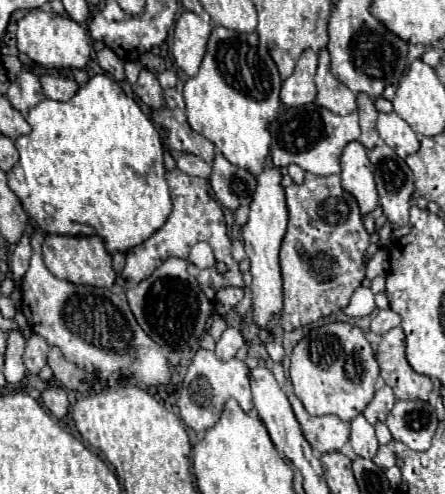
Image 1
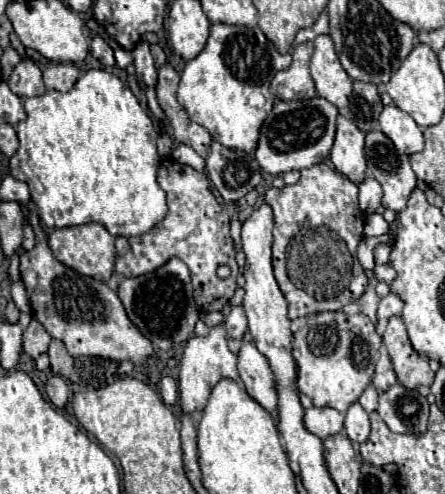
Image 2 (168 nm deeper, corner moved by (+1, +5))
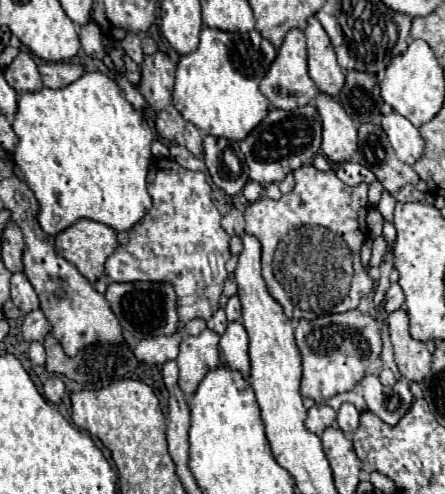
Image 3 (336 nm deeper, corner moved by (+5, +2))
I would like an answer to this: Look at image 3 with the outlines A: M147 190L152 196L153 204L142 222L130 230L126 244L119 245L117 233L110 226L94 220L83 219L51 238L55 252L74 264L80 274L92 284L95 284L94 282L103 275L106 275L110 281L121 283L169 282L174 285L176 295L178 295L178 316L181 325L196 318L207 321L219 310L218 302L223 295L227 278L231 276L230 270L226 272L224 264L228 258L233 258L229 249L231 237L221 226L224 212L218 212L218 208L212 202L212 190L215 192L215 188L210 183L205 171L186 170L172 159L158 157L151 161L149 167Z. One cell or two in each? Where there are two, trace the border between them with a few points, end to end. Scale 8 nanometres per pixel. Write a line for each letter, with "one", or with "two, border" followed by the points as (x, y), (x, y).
A: two, border (118, 244), (104, 262), (105, 274)

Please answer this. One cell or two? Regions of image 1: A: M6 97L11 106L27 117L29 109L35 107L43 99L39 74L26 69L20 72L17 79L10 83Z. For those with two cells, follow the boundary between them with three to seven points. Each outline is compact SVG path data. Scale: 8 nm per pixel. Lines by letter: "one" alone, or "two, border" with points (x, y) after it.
A: one

